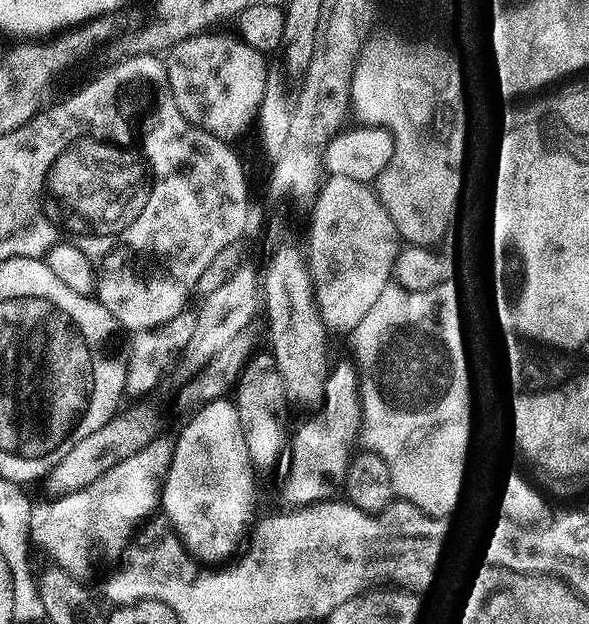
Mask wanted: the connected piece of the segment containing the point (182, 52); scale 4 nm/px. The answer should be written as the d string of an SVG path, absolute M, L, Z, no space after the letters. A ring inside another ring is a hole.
M204 32L202 34L195 34L192 38L186 38L176 43L175 46L171 47L170 50L166 51L165 54L165 70L167 66L167 78L165 77L165 85L171 92L171 101L174 109L178 113L182 114L186 122L197 127L199 130L212 134L214 138L222 138L224 140L232 140L231 138L239 138L247 130L247 125L250 124L251 120L255 116L255 112L259 108L259 104L263 100L263 93L269 90L269 80L267 84L267 66L263 63L264 55L260 51L255 50L249 44L245 44L242 38L236 36L234 33L231 34L215 34L216 32Z

